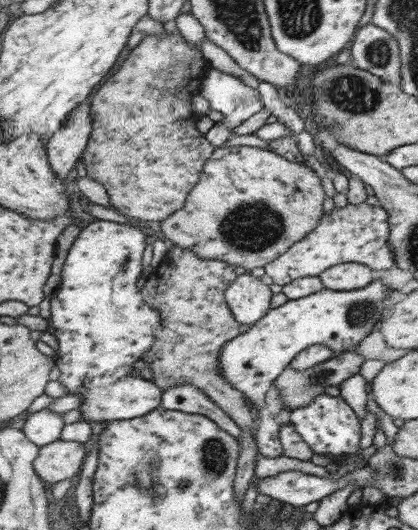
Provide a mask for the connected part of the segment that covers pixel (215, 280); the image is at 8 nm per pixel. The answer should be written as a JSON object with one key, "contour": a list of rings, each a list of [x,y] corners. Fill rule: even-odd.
{"contour":[[[168,243],[168,246],[166,259],[154,268],[141,289],[147,303],[159,310],[163,322],[161,333],[142,359],[153,370],[152,381],[163,392],[177,384],[193,384],[242,426],[242,452],[235,496],[237,500],[244,500],[257,466],[259,443],[256,443],[257,439],[252,434],[257,423],[247,406],[245,392],[238,390],[221,371],[221,352],[225,344],[240,336],[242,330],[226,298],[227,288],[239,278],[241,270],[226,261],[198,257],[174,243]]]}

